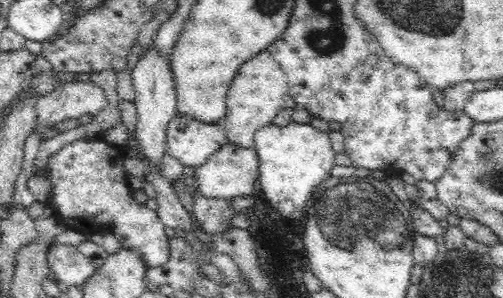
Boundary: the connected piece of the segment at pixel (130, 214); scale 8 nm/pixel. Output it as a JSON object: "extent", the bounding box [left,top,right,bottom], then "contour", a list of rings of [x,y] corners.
{"extent":[43,139,169,268],"contour":[[[77,139],[63,149],[55,152],[49,159],[47,166],[43,169],[47,175],[49,184],[52,185],[50,198],[45,203],[51,208],[52,219],[56,219],[60,228],[68,228],[89,237],[100,231],[109,232],[121,242],[123,249],[137,251],[147,268],[163,265],[169,257],[169,237],[167,237],[166,225],[159,218],[155,210],[147,208],[133,196],[127,185],[129,176],[123,167],[124,159],[127,157],[127,149],[107,145],[105,139]]]}

